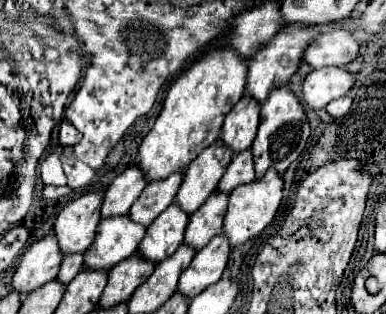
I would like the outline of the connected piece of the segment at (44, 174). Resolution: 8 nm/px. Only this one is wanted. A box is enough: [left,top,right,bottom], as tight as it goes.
[40,149,66,185]

